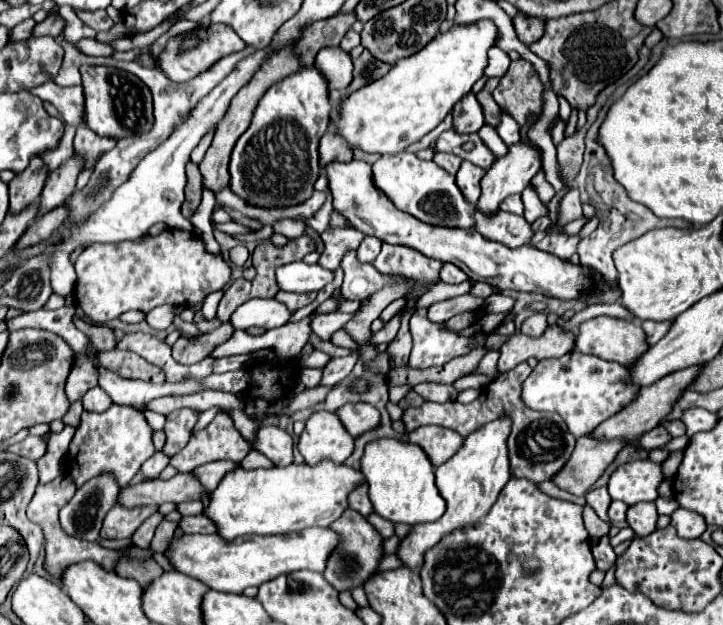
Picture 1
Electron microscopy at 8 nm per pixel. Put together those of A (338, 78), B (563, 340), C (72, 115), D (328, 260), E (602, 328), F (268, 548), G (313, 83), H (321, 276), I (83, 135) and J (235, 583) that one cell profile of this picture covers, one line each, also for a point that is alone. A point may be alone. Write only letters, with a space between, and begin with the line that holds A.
A
B
C
D
E
F J
G
H
I

